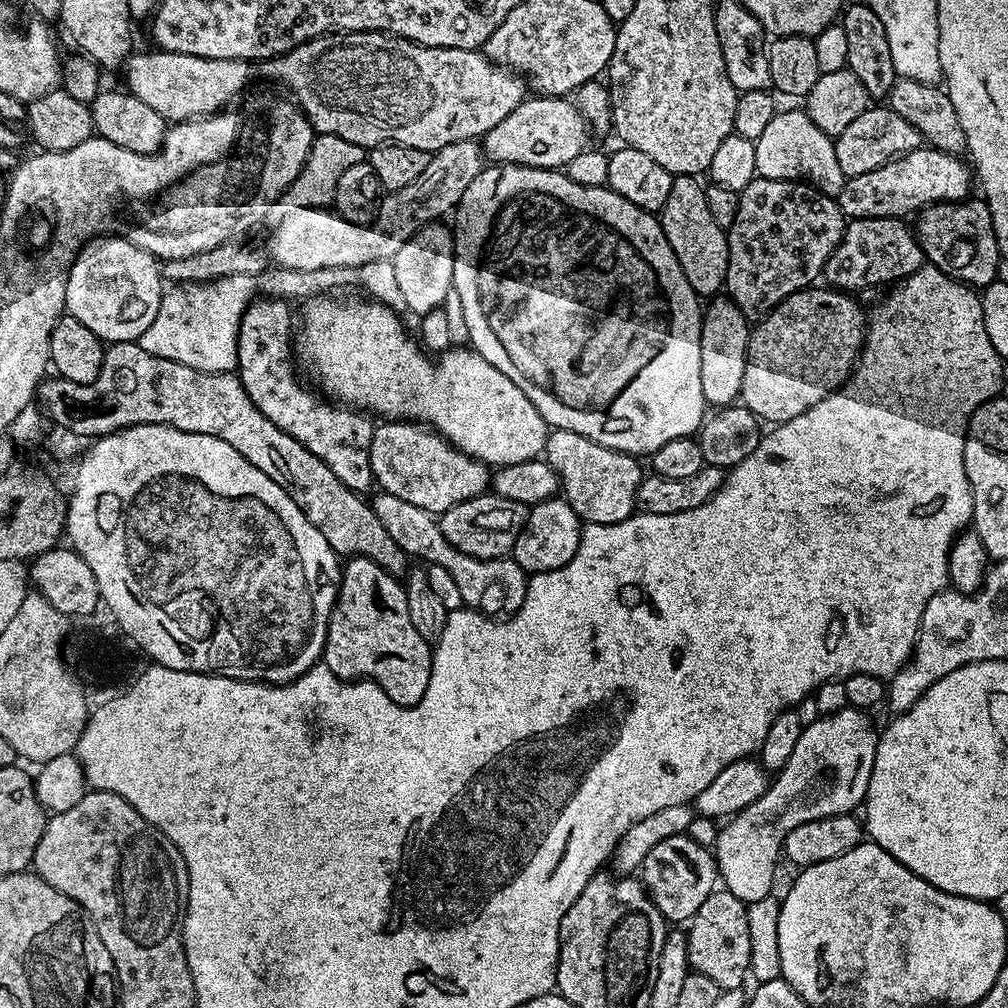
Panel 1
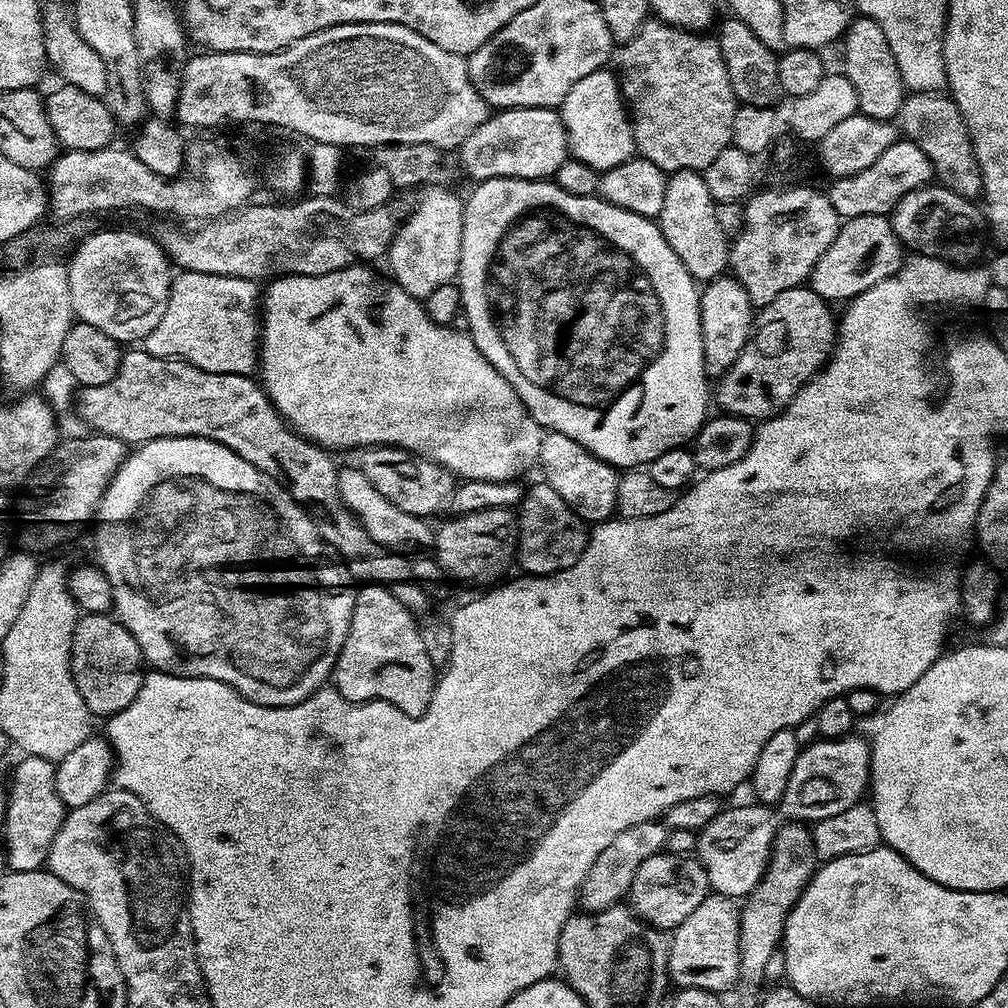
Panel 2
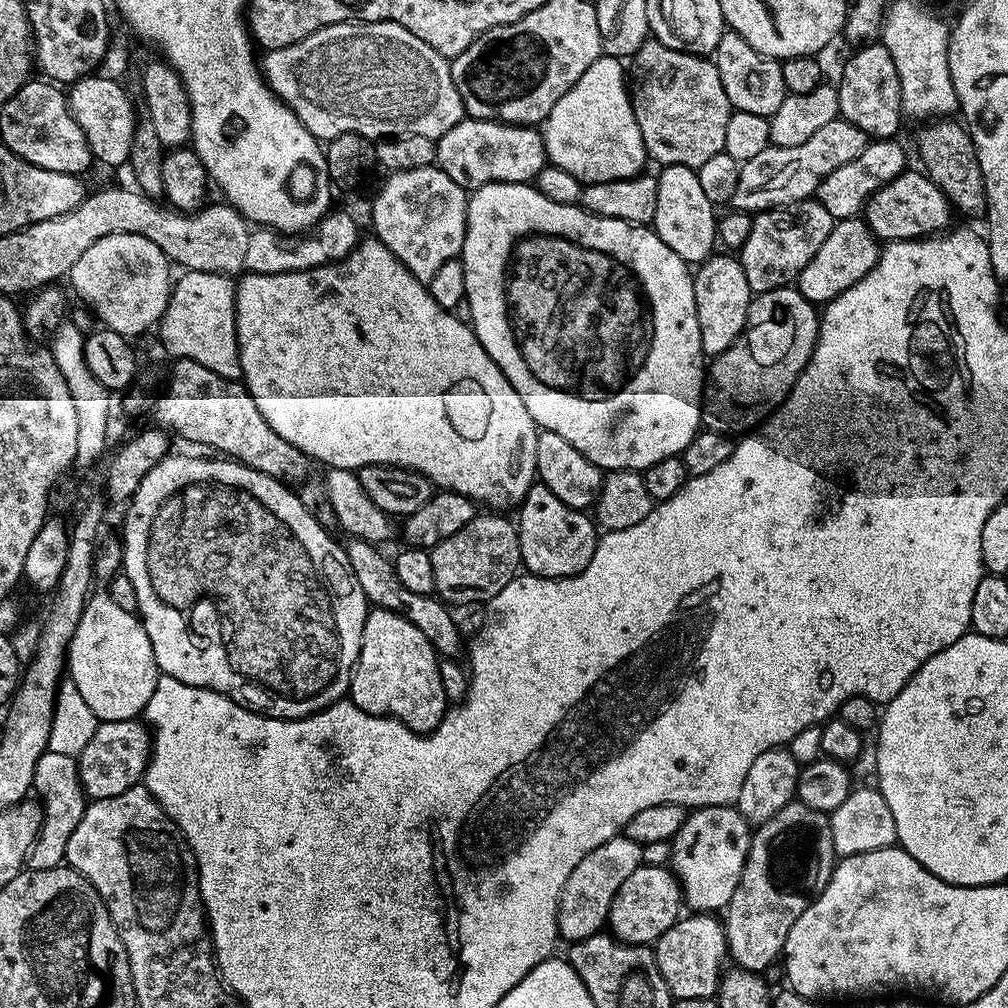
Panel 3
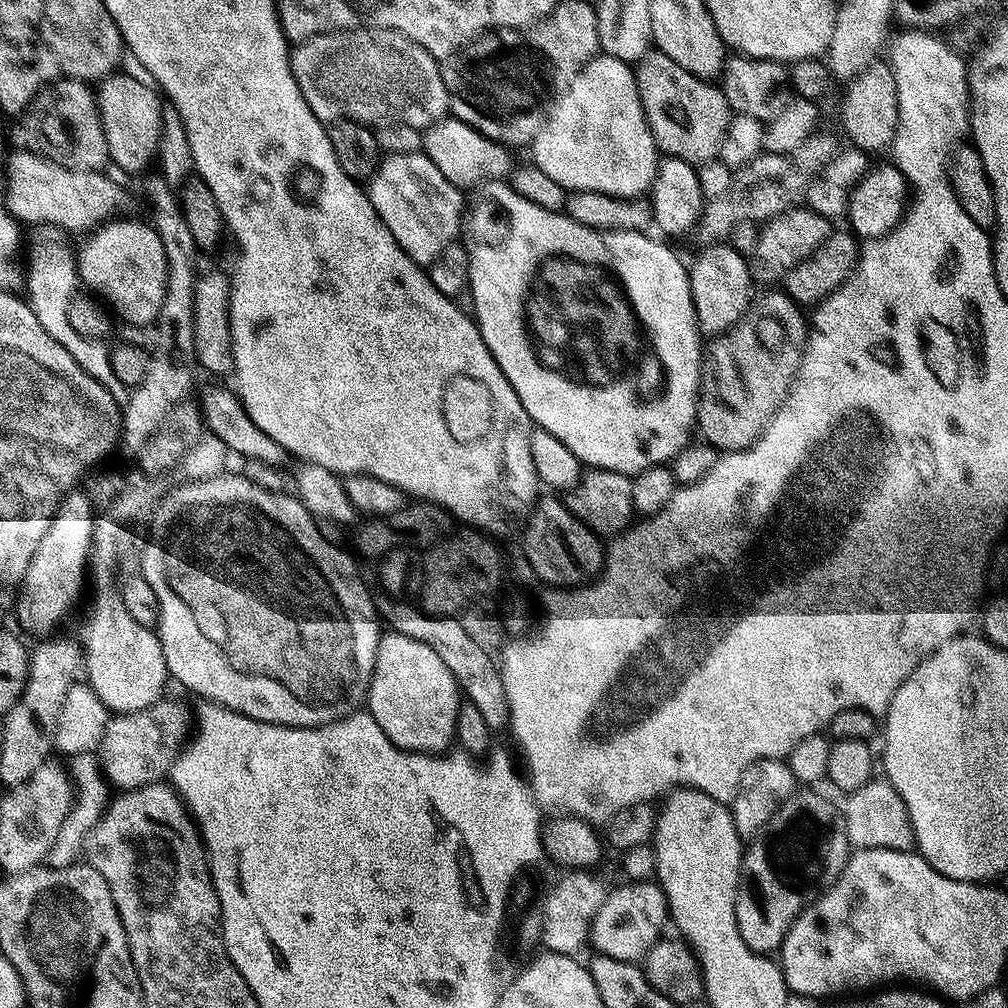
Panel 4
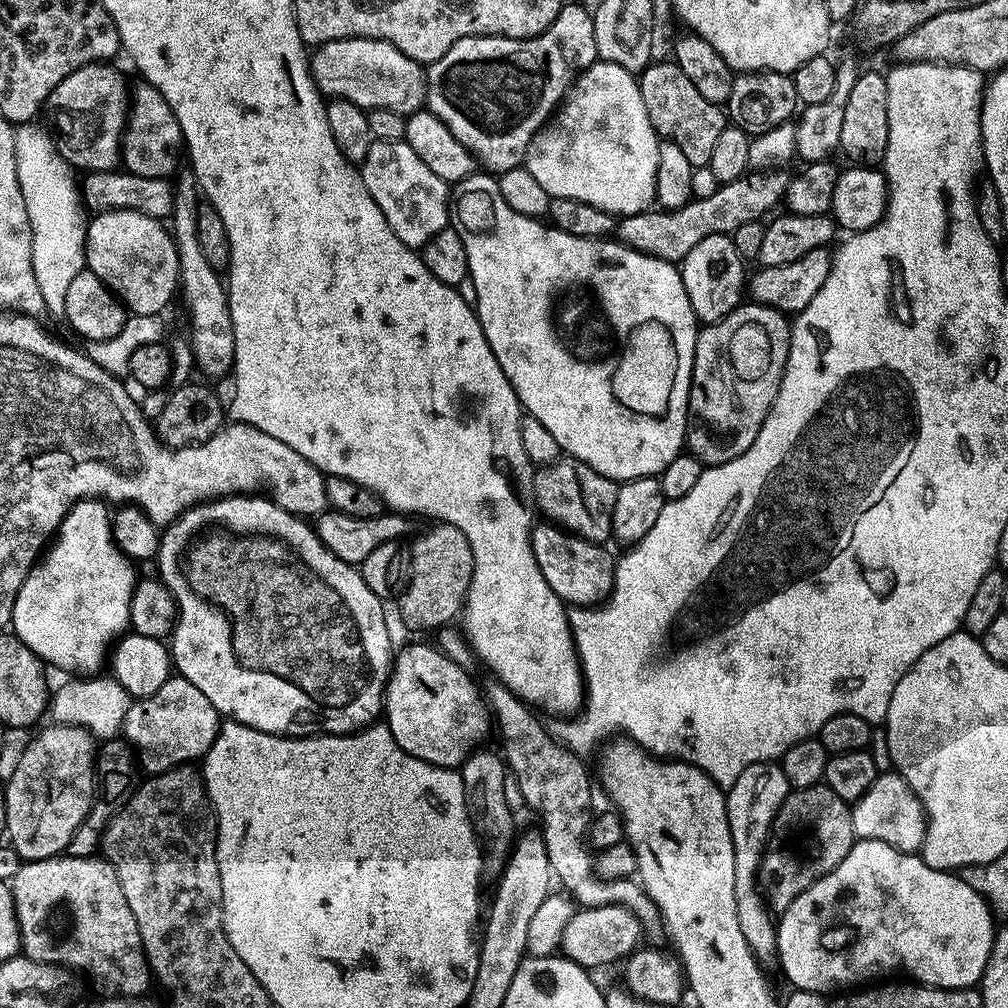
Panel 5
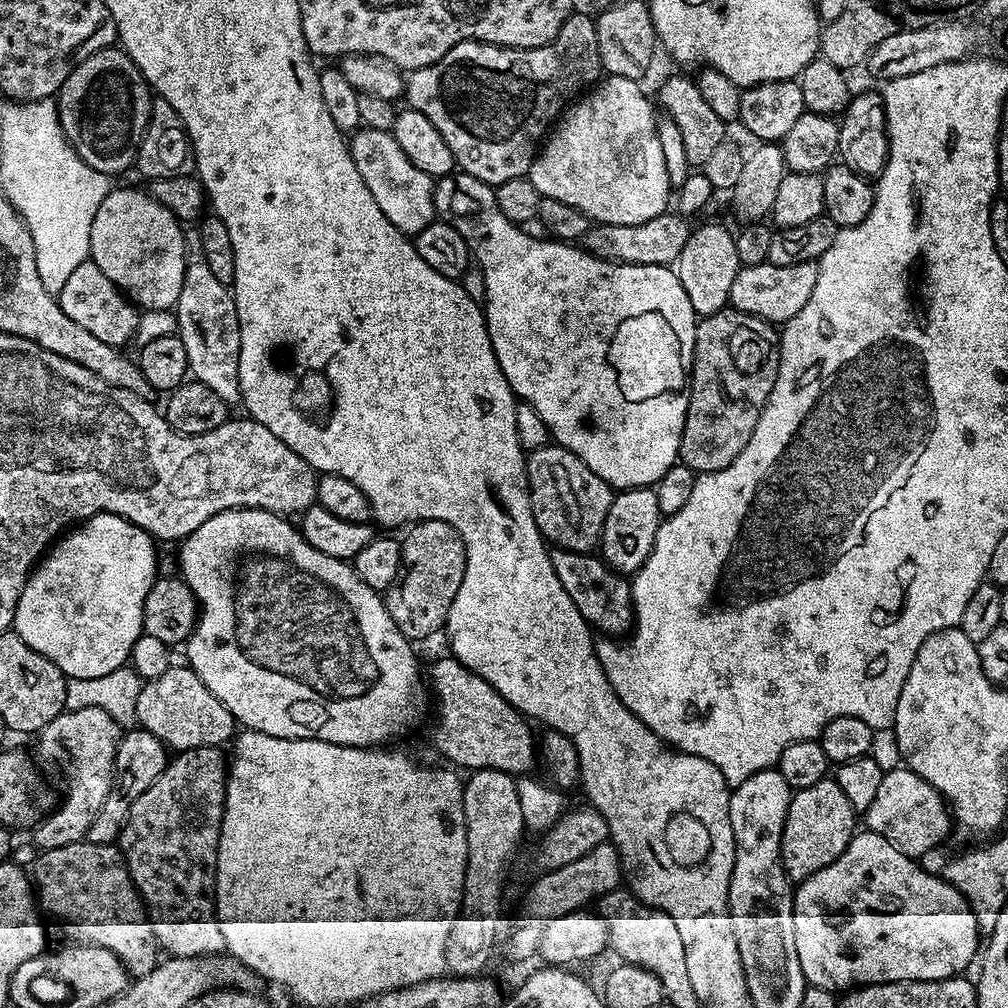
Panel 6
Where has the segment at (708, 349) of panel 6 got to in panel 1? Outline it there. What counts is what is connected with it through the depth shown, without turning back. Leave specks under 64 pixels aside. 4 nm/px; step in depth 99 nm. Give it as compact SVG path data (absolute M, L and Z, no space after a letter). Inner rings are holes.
M809 286L801 292L790 294L751 329L740 400L745 408L769 425L784 424L790 418L798 418L798 414L810 410L810 406L818 406L822 398L838 391L848 381L860 358L866 335L866 312L851 300L853 297L849 293L831 286L820 287Z

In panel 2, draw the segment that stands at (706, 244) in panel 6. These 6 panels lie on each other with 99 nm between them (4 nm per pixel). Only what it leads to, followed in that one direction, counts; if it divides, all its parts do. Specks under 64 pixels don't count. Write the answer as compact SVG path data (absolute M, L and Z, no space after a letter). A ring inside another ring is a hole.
M718 276L700 288L700 329L704 347L704 366L709 377L723 376L730 366L734 366L734 362L738 362L738 354L742 354L749 336L752 335L753 327L754 306L735 276Z

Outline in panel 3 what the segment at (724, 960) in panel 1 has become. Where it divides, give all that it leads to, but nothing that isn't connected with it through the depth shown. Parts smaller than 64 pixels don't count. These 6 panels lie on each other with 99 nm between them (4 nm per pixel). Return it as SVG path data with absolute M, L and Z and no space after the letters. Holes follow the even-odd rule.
M688 914L677 920L662 938L658 938L654 945L656 961L658 962L658 974L662 974L662 982L670 990L673 1001L686 998L713 999L720 990L720 977L726 971L726 957L728 956L728 939L724 933L724 921L716 914Z

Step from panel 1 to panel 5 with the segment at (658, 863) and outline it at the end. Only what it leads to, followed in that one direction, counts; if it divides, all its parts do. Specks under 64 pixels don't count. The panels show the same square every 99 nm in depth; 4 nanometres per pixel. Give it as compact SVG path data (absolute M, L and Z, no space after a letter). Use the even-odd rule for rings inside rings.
M598 906L580 908L573 911L566 930L562 930L559 951L576 964L589 970L600 968L603 964L623 961L632 955L641 943L642 929L638 918L628 908L622 906Z

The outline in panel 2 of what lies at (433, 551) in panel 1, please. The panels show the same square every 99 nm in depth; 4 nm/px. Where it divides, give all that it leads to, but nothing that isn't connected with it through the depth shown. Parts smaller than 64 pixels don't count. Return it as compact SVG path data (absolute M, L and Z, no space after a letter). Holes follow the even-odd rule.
M359 466L352 468L341 467L338 471L338 492L342 502L358 518L360 525L389 552L399 552L401 554L416 554L421 550L428 550L434 544L434 528L425 517L406 514L406 510L401 510L399 506L394 506L394 502L389 502L385 496L370 483L370 478L362 474Z

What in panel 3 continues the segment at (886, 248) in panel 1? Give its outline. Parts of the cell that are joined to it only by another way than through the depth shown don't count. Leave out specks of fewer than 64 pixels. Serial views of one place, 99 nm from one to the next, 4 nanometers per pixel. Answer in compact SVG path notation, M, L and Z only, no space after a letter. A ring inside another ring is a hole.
M863 218L835 221L830 230L830 238L822 242L818 254L814 254L806 270L802 270L798 281L800 292L814 305L823 306L830 303L834 298L838 298L838 294L850 290L850 286L854 286L858 278L866 278L866 274L874 270L881 247L881 241L876 239Z

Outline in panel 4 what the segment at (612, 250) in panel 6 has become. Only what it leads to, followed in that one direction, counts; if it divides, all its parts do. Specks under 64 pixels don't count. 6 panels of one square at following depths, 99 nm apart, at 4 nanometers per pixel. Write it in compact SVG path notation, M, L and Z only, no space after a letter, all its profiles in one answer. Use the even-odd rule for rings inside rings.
M820 130L809 136L806 143L798 146L798 150L786 154L764 152L754 157L744 168L735 169L730 190L726 190L722 198L707 201L700 211L700 220L694 229L697 245L707 246L727 241L730 230L734 230L738 222L760 224L799 205L813 178L820 175L837 151L835 138Z

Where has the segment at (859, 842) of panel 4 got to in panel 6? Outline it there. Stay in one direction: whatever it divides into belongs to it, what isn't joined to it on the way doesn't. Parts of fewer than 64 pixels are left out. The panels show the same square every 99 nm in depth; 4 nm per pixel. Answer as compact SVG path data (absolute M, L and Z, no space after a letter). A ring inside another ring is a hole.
M888 768L884 773L874 802L866 811L867 831L876 832L886 838L902 854L913 858L922 858L932 848L940 848L947 838L948 831L954 828L949 805L930 782L918 774L896 768Z

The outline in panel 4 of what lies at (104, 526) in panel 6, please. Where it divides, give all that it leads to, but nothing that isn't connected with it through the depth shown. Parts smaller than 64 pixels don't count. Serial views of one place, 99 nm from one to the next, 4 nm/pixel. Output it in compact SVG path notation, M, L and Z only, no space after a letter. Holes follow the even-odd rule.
M73 490L60 502L56 517L50 522L50 530L46 530L42 542L38 542L38 550L34 550L34 558L30 558L30 566L26 566L24 581L14 605L14 616L20 619L20 624L28 632L33 632L36 638L44 638L57 631L56 623L75 606L80 595L86 592L86 577L90 572L90 557L92 555L92 525L94 523L94 505L84 490Z

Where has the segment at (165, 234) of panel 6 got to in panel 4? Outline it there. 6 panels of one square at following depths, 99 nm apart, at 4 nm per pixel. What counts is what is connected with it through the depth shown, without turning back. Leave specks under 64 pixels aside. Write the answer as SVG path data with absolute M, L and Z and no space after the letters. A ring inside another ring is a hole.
M113 218L97 227L95 231L87 237L88 241L84 244L84 249L78 252L78 280L81 285L84 284L89 293L95 294L117 317L121 316L125 320L125 325L135 326L143 325L148 326L156 319L156 315L162 310L162 298L166 294L166 250L162 250L162 238L158 238L156 229L152 227L151 223L145 222L144 224L140 220L120 220L121 218Z

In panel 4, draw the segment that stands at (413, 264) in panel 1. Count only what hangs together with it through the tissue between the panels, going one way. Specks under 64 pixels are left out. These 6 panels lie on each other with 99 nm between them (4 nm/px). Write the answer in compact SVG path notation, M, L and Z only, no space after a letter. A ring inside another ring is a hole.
M423 151L385 155L367 181L366 191L374 210L378 210L378 218L386 222L386 230L394 234L398 246L402 246L402 250L415 264L432 264L434 258L438 258L438 254L442 254L442 250L446 250L446 246L461 235L462 213L466 208L465 197L461 189L455 188L446 178L446 174L442 174L442 170L438 170L438 166L434 166L434 162L430 162L430 158Z

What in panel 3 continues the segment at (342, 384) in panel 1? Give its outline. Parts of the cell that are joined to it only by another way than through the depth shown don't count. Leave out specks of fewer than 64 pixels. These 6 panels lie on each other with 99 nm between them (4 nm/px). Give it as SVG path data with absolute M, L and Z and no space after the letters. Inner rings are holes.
M368 238L361 239L356 249L349 256L344 257L342 260L336 260L332 264L323 264L317 268L307 268L301 272L279 272L273 276L267 276L261 272L250 272L241 275L236 284L237 346L240 352L242 383L254 398L254 406L258 406L258 410L262 410L262 418L266 418L266 422L270 422L273 430L282 438L286 438L286 442L298 446L298 450L302 450L307 456L312 457L313 460L321 465L328 468L350 468L353 470L365 468L371 464L385 464L391 468L409 468L428 477L437 489L468 496L470 499L475 500L477 505L484 506L484 504L489 504L492 507L489 509L492 510L515 509L524 500L524 495L527 494L530 486L537 479L534 446L538 446L538 438L536 437L538 426L534 422L534 418L530 418L530 410L526 410L526 402L522 402L522 398L518 398L514 386L510 386L510 382L504 377L502 370L494 362L494 358L490 358L490 354L486 354L486 350L482 346L482 342L478 342L475 332L472 331L465 321L463 324L456 315L455 311L438 306L438 302L434 302L434 298L428 292L427 283L414 278L414 274L410 274L410 270L406 270L406 266L402 266L402 262L398 262L398 258L394 258L394 254L390 249L381 240L375 238L369 238L369 240Z

